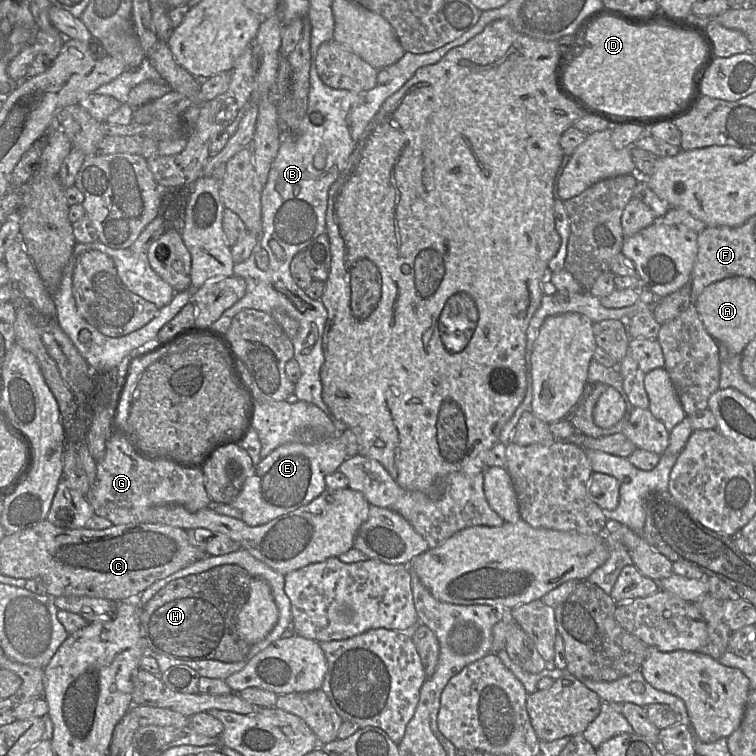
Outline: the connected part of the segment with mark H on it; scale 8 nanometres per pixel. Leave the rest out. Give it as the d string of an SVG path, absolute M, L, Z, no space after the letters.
M224 564L169 582L140 607L146 652L187 661L236 663L245 659L252 645L238 635L236 623L252 579L241 566Z

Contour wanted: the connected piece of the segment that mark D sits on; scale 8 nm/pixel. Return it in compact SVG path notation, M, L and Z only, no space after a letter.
M604 16L588 28L584 42L585 50L561 75L562 89L582 97L598 109L617 115L654 117L686 107L694 97L696 71L708 59L707 45L697 31L673 27L658 20L631 24Z

